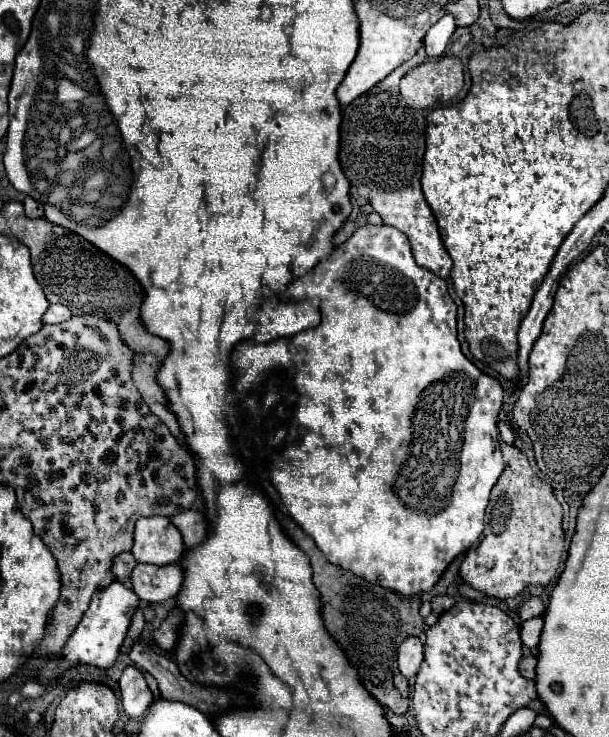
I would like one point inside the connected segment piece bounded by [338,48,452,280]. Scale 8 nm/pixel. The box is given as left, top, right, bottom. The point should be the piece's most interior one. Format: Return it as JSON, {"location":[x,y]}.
{"location":[381,138]}

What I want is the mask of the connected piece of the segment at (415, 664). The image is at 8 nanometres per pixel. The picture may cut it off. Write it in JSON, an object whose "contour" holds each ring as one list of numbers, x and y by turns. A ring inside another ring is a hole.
{"contour":[[416,636,406,638,398,648,398,668,400,668,402,676,412,680,418,674,422,660,424,660,424,648,422,648,420,638,416,638]]}

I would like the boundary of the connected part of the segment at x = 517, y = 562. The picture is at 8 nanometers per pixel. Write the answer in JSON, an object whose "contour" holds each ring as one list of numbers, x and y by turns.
{"contour":[[502,444,502,456,506,470,492,488,484,532,480,540,468,548,460,564,460,576,474,590,496,600,514,598,528,586,546,588,556,584,564,553,564,514,560,502,554,498,552,486,534,474,518,448]]}

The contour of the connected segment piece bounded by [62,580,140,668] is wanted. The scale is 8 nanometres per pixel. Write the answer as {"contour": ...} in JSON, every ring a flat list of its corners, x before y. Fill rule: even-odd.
{"contour":[[114,580,112,586,98,590,92,596,90,608,84,614,82,622,78,624,78,628,74,630,74,634,68,638,68,642,64,646,62,668,70,668,72,664,78,664,78,662,94,664,100,668,112,666,118,656,118,648,124,644,124,638,128,634,136,606,140,606,140,598,136,598,136,594,132,594,132,590,126,588,124,584,120,584,118,580]]}

